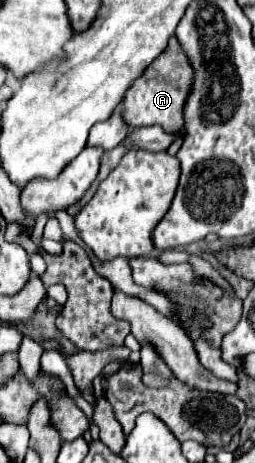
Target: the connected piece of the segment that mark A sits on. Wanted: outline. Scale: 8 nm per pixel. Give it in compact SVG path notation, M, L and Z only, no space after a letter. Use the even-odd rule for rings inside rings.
M175 36L171 38L171 44L165 48L165 52L135 80L135 84L127 90L123 114L131 128L141 126L153 126L159 124L165 132L177 132L183 126L183 104L187 102L187 96L191 92L193 84L193 68L179 44L175 44Z

